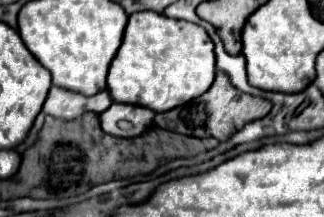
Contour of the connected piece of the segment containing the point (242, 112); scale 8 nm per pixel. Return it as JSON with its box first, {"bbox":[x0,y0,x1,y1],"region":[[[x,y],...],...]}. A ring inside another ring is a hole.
{"bbox":[154,72,272,140],"region":[[[216,72],[216,80],[214,84],[208,88],[208,92],[204,92],[202,96],[198,96],[196,100],[182,104],[170,112],[162,112],[154,116],[154,124],[166,130],[174,130],[186,136],[196,136],[196,138],[218,138],[218,140],[228,140],[234,132],[238,132],[246,122],[252,122],[256,118],[264,118],[272,108],[270,100],[264,98],[256,98],[244,92],[238,92],[228,74],[226,72]]]}

